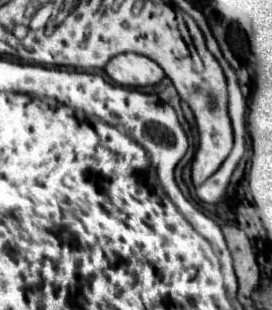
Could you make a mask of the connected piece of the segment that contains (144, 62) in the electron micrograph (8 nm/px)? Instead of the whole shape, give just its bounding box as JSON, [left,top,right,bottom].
[104,53,166,87]

